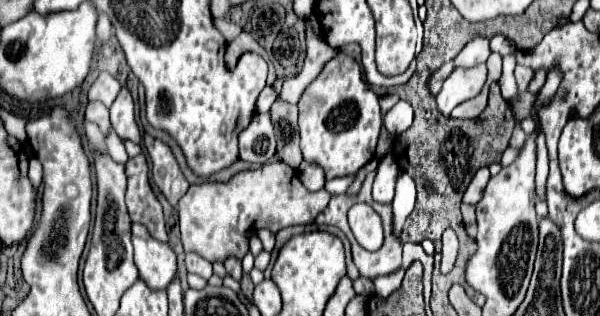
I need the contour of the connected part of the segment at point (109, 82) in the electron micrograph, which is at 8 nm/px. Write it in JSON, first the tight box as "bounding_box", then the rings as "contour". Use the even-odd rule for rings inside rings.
{"bounding_box":[88,72,120,106],"contour":[[[100,72],[96,82],[90,86],[88,100],[100,100],[106,106],[110,106],[120,90],[120,82],[110,72]]]}

